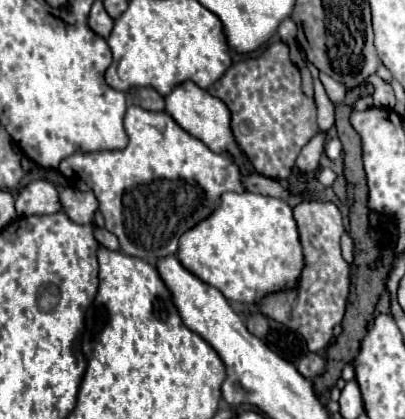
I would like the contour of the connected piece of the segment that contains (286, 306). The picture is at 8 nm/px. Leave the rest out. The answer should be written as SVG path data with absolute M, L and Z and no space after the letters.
M321 201L301 203L293 209L293 215L299 225L299 235L307 261L305 271L293 291L281 291L265 297L259 303L259 309L271 319L277 319L279 323L301 333L307 341L309 351L317 353L329 345L333 337L333 327L341 323L347 305L349 265L341 257L341 247L339 247L345 229L341 223L341 213L333 203L321 203Z

